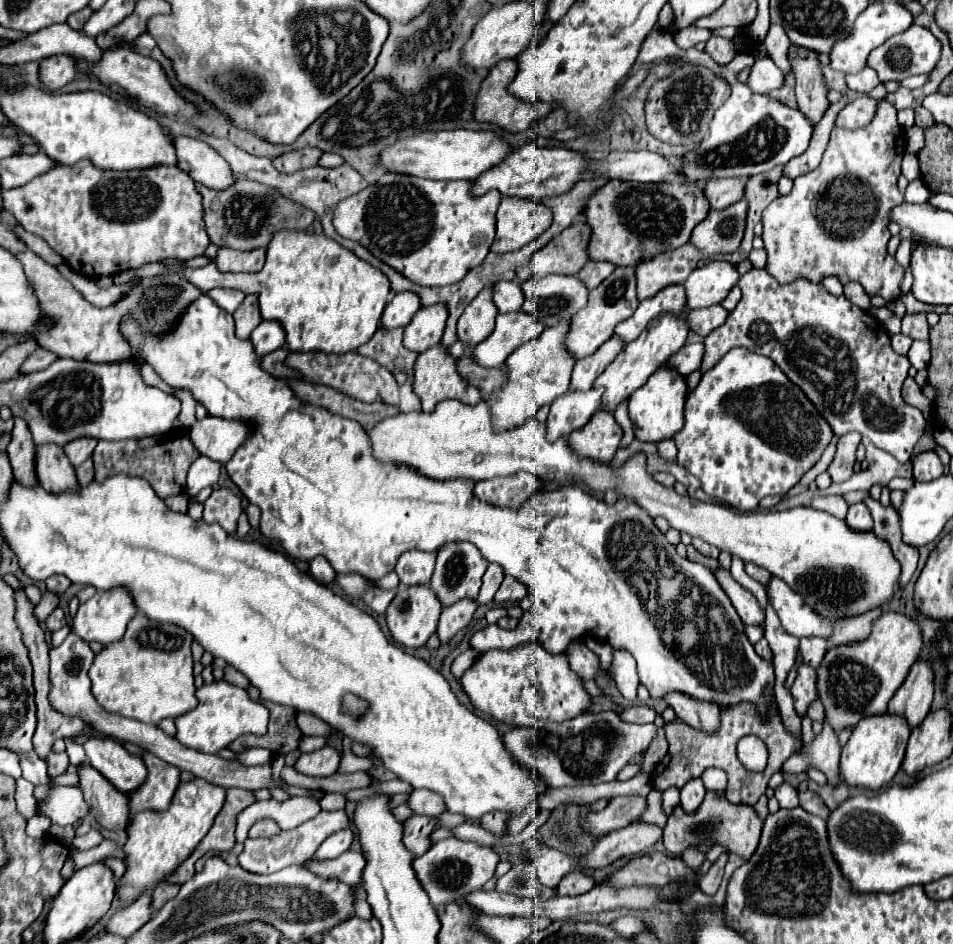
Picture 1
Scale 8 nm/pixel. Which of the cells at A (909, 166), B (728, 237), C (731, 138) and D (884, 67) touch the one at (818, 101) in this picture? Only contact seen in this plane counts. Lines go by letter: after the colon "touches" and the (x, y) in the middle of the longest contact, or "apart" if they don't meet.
A: apart
B: apart
C: touches (806, 115)
D: apart

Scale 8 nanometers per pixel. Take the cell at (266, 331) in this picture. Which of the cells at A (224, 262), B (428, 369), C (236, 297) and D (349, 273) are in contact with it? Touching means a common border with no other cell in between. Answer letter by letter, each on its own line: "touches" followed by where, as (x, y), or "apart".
A: apart
B: apart
C: apart
D: touches (281, 325)

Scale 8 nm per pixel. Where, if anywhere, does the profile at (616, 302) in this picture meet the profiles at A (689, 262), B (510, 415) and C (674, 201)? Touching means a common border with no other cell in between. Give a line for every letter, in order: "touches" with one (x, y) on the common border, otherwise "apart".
A: touches (635, 285)
B: touches (564, 342)
C: touches (625, 265)

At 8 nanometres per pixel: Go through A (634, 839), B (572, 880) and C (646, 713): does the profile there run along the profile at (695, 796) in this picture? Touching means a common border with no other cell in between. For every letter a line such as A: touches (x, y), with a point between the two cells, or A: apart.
A: apart
B: apart
C: apart

